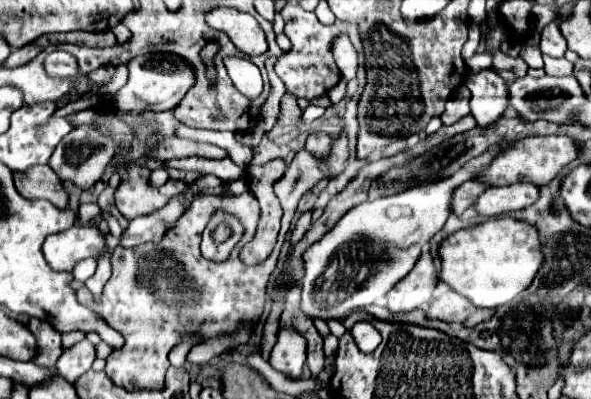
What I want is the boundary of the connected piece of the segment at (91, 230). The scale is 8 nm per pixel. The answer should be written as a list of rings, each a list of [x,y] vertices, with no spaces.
[[[75,224],[67,232],[49,236],[43,244],[43,256],[57,272],[71,272],[85,258],[99,258],[105,252],[105,234],[97,226]]]

